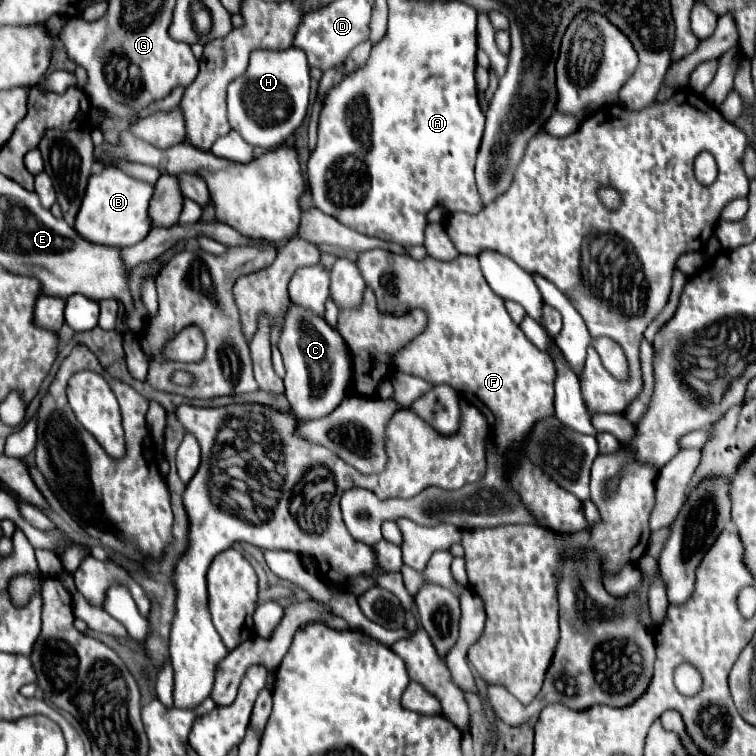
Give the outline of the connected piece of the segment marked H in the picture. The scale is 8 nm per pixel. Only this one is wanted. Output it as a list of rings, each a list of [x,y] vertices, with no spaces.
[[[297,48],[255,50],[249,68],[227,90],[227,118],[235,132],[253,148],[271,150],[283,144],[301,126],[309,106],[309,66]]]

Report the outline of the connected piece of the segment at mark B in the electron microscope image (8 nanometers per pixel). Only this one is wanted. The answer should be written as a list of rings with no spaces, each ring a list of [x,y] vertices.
[[[107,166],[103,168],[103,172],[91,174],[85,200],[75,220],[75,230],[97,244],[109,244],[119,248],[133,246],[141,242],[151,230],[151,218],[147,212],[151,196],[153,196],[151,184],[127,176],[123,170],[115,166]]]

